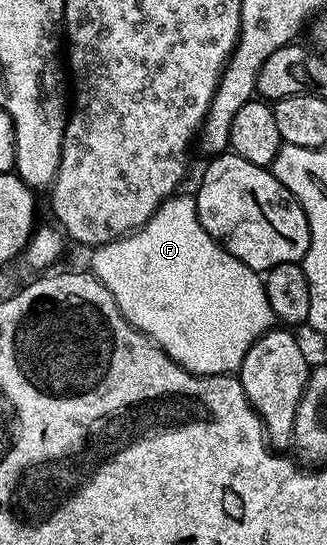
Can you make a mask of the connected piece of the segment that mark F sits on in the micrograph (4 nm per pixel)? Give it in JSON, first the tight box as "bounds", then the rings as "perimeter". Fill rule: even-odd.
{"bounds":[90,194,274,376],"perimeter":[[[177,194],[168,197],[154,215],[135,232],[130,232],[127,236],[119,236],[108,244],[99,245],[93,252],[96,253],[92,256],[90,271],[93,276],[99,278],[102,286],[106,286],[106,290],[110,290],[118,310],[122,310],[124,317],[139,332],[146,334],[171,360],[178,362],[178,366],[182,366],[188,372],[193,372],[199,376],[226,376],[239,373],[242,358],[246,358],[246,350],[250,350],[250,346],[254,346],[254,342],[263,332],[269,331],[273,327],[274,317],[270,310],[270,302],[266,302],[266,290],[261,273],[242,262],[238,262],[238,258],[231,256],[219,240],[215,240],[210,234],[206,234],[206,230],[198,218],[195,199],[191,195]]]}

